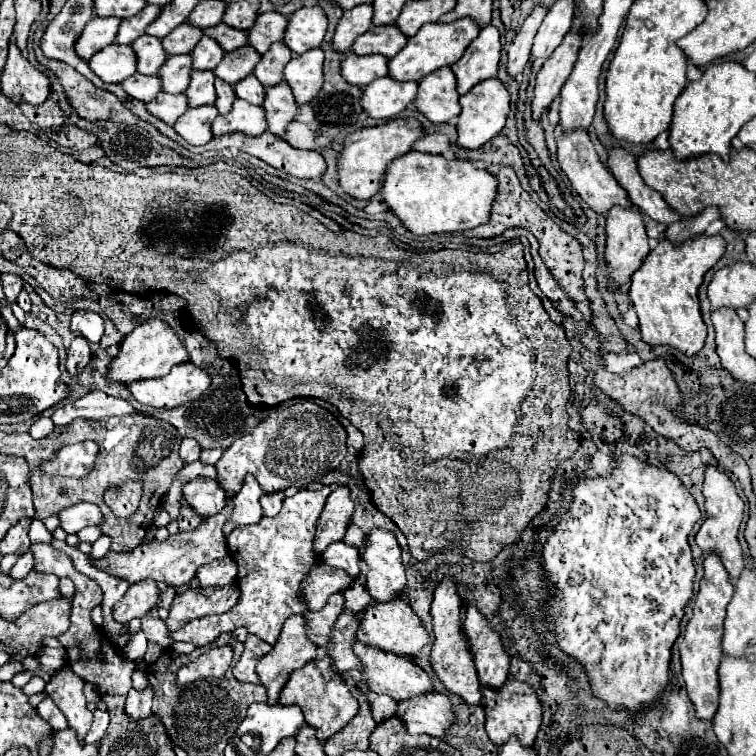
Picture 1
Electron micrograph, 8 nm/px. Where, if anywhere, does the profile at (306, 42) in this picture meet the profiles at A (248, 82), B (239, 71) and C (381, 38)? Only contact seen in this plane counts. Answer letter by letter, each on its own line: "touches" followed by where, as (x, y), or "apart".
A: apart
B: apart
C: apart

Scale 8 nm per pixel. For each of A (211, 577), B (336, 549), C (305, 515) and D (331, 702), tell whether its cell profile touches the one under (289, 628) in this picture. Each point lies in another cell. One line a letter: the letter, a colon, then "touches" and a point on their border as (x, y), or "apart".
A: apart
B: apart
C: touches (282, 626)
D: touches (293, 672)

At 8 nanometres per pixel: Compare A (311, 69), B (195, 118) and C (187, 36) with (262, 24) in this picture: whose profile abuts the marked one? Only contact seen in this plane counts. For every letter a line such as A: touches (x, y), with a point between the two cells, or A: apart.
A: apart
B: apart
C: apart

